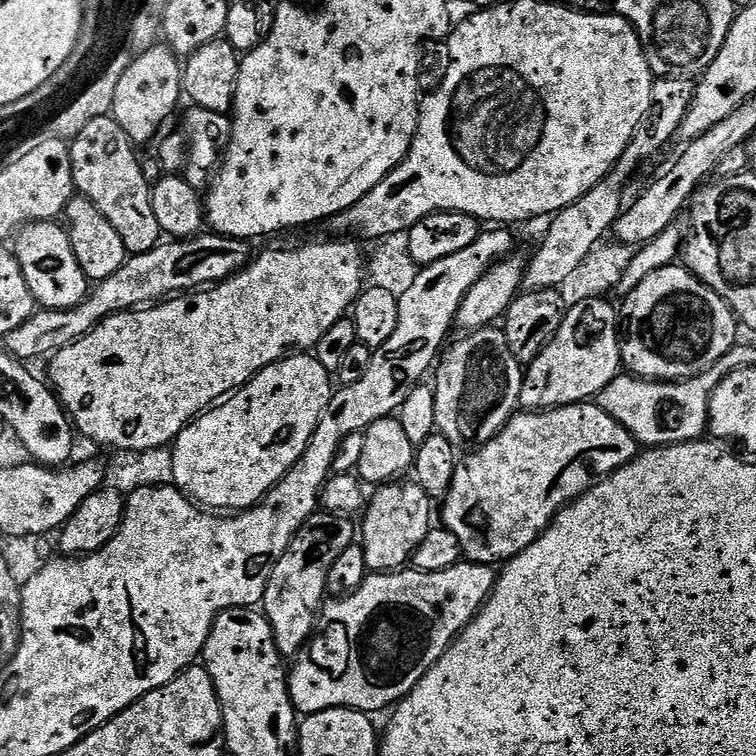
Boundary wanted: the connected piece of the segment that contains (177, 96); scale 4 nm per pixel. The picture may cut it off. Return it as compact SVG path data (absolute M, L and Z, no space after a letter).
M155 46L141 56L133 56L115 87L112 119L126 130L133 145L148 144L161 135L160 127L172 116L182 101L182 60L171 48Z

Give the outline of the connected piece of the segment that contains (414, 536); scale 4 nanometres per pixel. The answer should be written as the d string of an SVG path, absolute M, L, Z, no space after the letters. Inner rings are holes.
M389 482L381 484L367 497L362 513L364 521L358 524L358 536L362 541L365 566L369 573L394 572L403 569L411 561L412 552L422 542L429 528L433 527L434 501L415 482Z

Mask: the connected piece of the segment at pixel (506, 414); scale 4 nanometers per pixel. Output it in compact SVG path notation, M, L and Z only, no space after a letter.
M503 327L479 328L459 338L443 349L434 368L434 414L438 431L457 450L472 450L490 442L517 413L525 369L510 354Z

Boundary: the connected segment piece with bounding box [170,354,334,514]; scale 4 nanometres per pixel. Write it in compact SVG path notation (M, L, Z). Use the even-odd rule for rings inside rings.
M289 354L266 366L250 383L237 388L223 402L201 412L178 433L171 445L173 456L172 484L197 505L208 510L227 510L235 514L256 507L306 450L322 410L334 391L333 377L312 354Z

